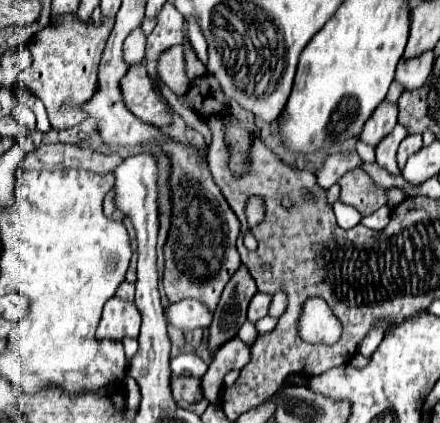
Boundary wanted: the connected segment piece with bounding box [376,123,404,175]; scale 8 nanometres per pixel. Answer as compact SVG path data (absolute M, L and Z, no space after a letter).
M398 123L394 131L376 145L376 163L394 175L401 174L401 170L396 165L396 149L402 139L404 139L404 125Z

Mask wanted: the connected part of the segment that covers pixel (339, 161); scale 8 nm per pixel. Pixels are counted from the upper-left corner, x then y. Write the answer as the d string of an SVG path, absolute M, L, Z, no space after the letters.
M348 151L348 153L334 153L328 155L324 159L322 169L316 171L316 183L322 189L330 189L344 173L348 173L350 169L356 169L363 161L360 159L356 151Z

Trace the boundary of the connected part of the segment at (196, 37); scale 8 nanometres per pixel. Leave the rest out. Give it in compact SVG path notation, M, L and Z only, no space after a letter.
M188 17L186 19L186 39L188 39L188 45L194 49L194 53L200 57L202 65L206 65L208 45L206 45L206 39L202 35L202 29L200 29L196 17Z

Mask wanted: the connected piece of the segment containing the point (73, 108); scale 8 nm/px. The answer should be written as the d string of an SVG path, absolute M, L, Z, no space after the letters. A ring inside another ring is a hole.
M102 15L100 25L90 23L86 29L80 29L80 21L64 17L56 29L48 25L30 43L32 65L20 73L18 81L24 83L44 103L52 129L70 129L86 119L82 105L84 101L90 101L90 95L94 95L94 85L98 85L98 61L102 59L102 49L112 27L112 15Z

